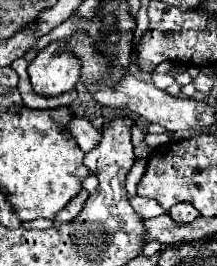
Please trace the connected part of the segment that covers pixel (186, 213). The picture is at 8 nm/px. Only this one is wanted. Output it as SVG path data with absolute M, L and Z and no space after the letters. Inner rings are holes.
M188 201L186 203L178 203L178 205L174 205L172 209L170 209L170 213L168 213L174 221L194 221L200 213L194 209L194 205L190 205Z

